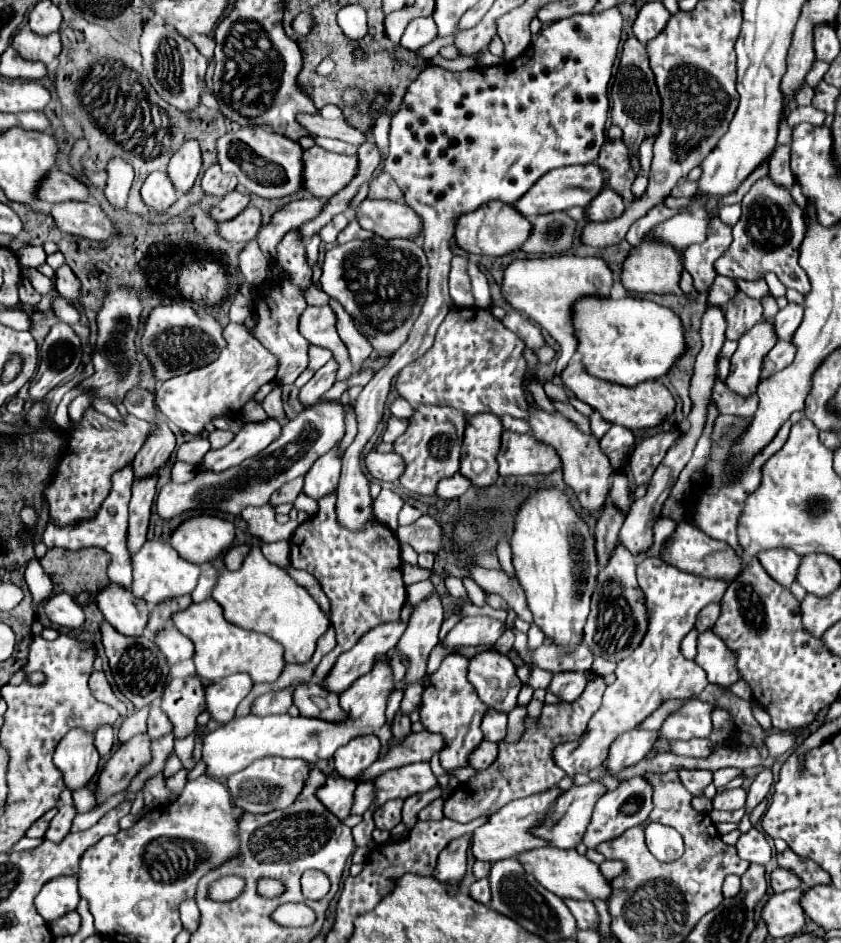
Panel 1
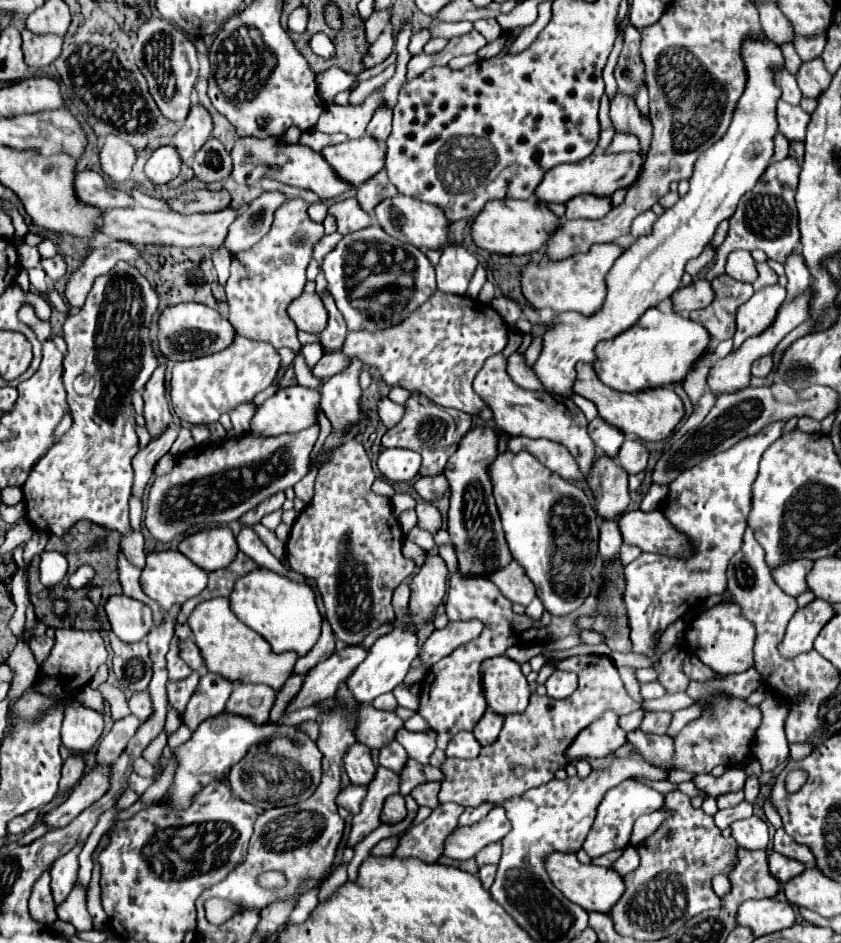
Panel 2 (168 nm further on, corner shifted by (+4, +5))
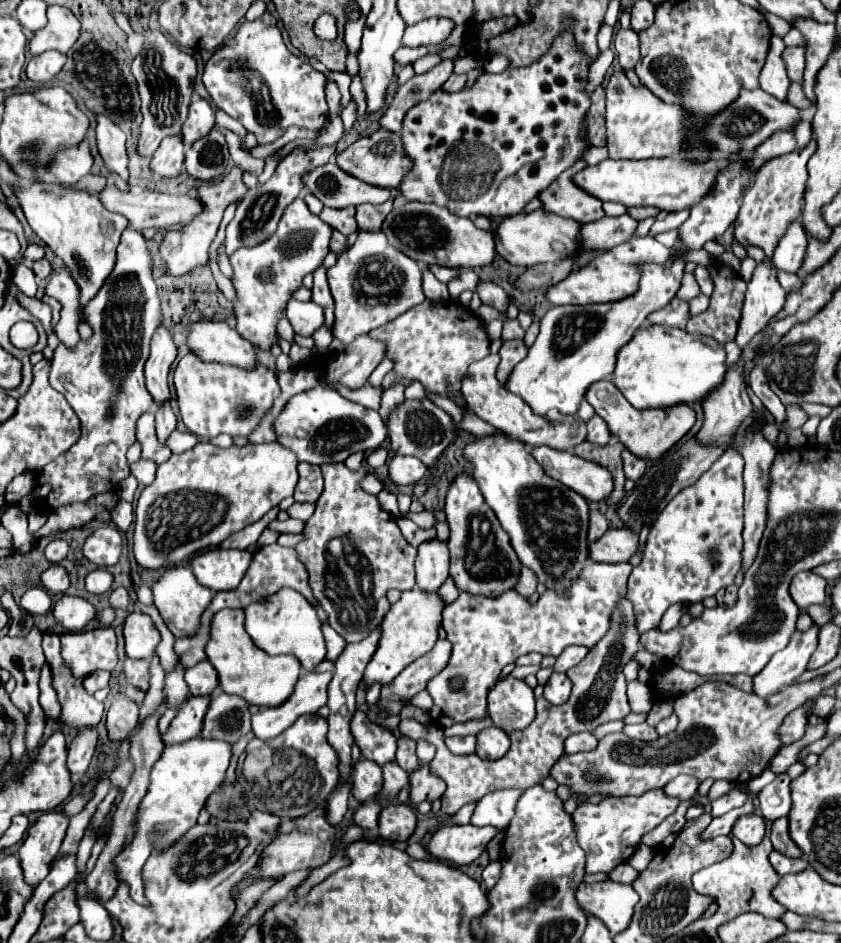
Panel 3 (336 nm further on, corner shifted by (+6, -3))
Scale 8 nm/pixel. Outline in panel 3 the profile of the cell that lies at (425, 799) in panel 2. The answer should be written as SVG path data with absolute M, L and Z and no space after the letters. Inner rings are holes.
M421 764L409 774L409 800L419 804L423 800L437 800L445 792L445 782L435 776L429 764Z

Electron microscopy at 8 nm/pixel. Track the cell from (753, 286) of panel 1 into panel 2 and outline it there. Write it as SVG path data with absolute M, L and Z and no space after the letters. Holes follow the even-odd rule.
M735 252L735 254L729 254L729 258L727 258L727 274L731 274L731 278L735 278L739 282L753 284L759 276L755 266L757 266L757 262L747 252Z

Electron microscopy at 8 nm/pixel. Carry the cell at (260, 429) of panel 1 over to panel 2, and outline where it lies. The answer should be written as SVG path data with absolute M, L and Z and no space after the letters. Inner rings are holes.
M303 386L283 388L257 408L249 434L265 438L283 432L299 432L317 422L317 406L319 392Z

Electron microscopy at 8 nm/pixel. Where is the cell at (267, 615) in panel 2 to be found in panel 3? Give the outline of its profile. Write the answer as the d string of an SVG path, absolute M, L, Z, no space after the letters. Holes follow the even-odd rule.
M281 590L273 598L267 598L259 608L257 602L245 610L247 620L245 626L253 642L265 650L267 654L293 654L305 670L313 670L319 662L325 660L325 642L321 632L321 622L313 610L313 606L295 590Z

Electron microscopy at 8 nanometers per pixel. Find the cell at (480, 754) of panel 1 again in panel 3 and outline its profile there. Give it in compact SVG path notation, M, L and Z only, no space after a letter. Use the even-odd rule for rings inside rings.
M449 736L445 738L445 744L453 754L473 754L475 752L475 736L465 736L465 738Z

